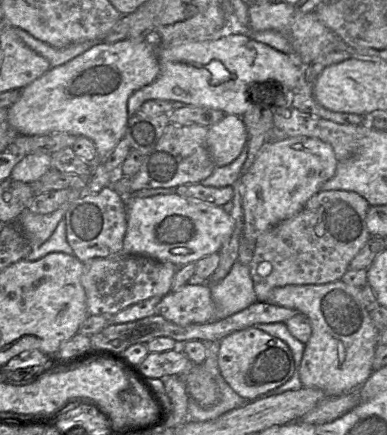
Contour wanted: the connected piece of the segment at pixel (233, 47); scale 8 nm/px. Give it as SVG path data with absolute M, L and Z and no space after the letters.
M223 33L216 38L204 41L190 41L176 46L160 46L157 44L157 57L160 64L158 77L149 85L134 92L128 100L129 116L141 113L140 108L148 100L166 100L182 102L185 105L205 107L222 111L228 115L243 116L250 108L249 91L255 93L259 88L267 85L258 83L266 81L278 82L278 88L287 93L288 104L290 93L293 92L302 76L302 67L296 57L281 53L274 48L257 42L247 35L238 33Z

